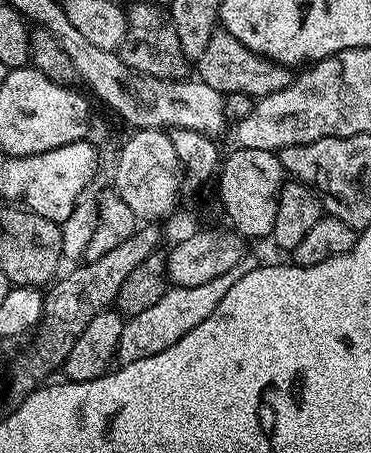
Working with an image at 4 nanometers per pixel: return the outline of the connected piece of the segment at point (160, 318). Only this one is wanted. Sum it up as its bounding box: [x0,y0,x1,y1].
[118,253,260,364]

